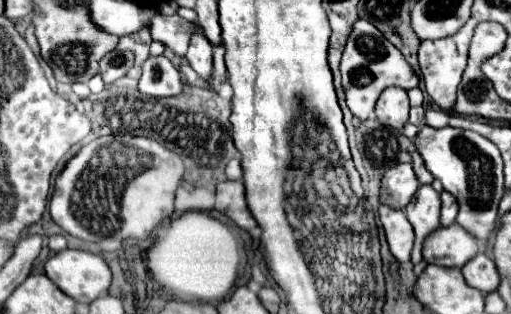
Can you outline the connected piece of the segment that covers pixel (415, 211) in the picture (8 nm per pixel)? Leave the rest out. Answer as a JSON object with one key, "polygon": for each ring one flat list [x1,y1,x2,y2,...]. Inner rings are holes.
{"polygon":[[419,186,419,190,411,198,409,206,405,208,405,214,407,214,409,222,413,224,415,232,415,242,411,252,411,262,414,265,421,260,423,240,441,226,439,210,441,210,439,194,431,186]]}

